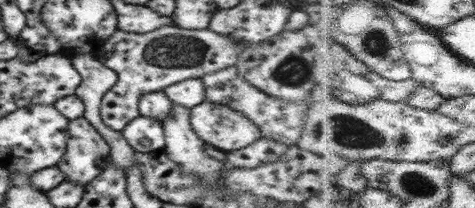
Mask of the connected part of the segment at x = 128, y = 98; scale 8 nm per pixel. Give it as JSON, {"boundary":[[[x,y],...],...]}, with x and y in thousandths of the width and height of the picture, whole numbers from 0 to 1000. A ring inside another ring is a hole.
{"boundary":[[[373,120],[335,130],[314,159],[242,144],[217,207],[204,284],[246,346],[246,389],[217,457],[211,558],[221,601],[255,635],[278,572],[295,553],[293,471],[314,442],[345,433],[389,380],[419,380],[427,361],[495,317],[501,264],[516,231],[491,173],[474,173],[432,135],[385,139]]]}

